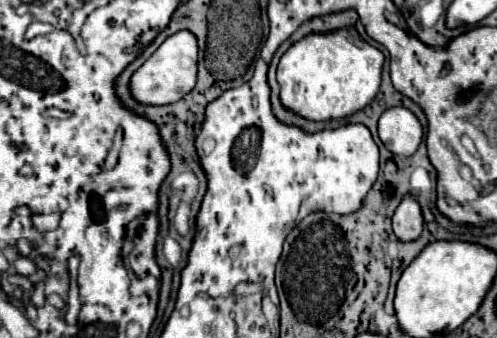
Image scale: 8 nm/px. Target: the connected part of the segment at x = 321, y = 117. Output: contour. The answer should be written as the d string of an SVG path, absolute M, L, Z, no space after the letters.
M347 28L331 34L309 34L303 40L295 42L279 60L277 66L277 82L281 88L279 100L287 110L295 112L305 120L313 120L313 122L339 120L363 110L377 96L381 84L381 68L383 68L383 54L369 44L361 48L355 46L349 40Z

